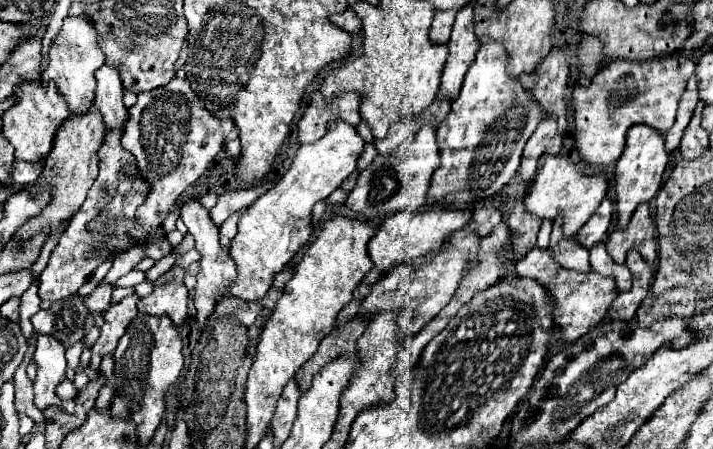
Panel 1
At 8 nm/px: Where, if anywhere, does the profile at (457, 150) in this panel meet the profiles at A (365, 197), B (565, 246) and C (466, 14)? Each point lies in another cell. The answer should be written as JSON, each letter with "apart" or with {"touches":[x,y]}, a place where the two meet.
{"A":{"touches":[436,168]},"B":"apart","C":{"touches":[475,55]}}

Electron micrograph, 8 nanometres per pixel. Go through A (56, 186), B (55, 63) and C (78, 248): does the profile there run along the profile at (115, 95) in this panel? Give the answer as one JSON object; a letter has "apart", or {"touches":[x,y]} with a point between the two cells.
{"A":{"touches":[100,115]},"B":{"touches":[95,83]},"C":{"touches":[114,129]}}

